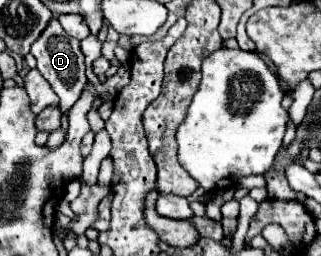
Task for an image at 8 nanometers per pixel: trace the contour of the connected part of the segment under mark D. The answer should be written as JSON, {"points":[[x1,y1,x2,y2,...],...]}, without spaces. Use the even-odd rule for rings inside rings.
{"points":[[54,16,54,20,50,20,50,24,44,28,42,36,38,36,38,40,32,44,30,50,36,60,38,60,38,70,40,74,50,82,52,90,58,94,60,98,60,108,62,112,68,112,74,102,78,100,78,96,82,94,82,88,86,84,86,74,84,74,84,54,80,50,80,40,74,40,70,36,66,36,64,28,60,26,58,18]]}

